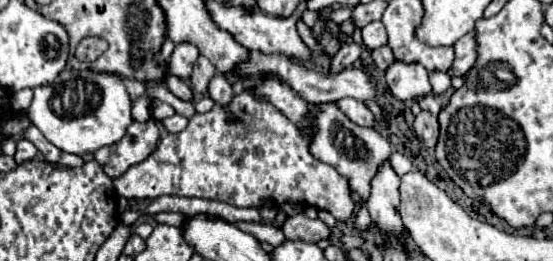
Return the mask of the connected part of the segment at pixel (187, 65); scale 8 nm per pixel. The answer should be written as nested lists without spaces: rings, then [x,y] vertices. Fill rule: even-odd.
[[[177,44],[171,58],[169,58],[169,72],[179,76],[181,80],[187,80],[189,78],[189,72],[193,70],[193,64],[197,62],[199,58],[199,52],[197,52],[197,46],[193,44]]]

